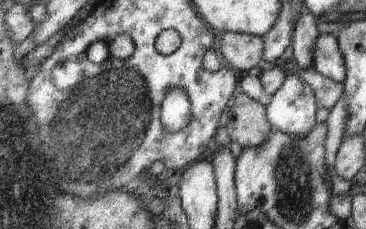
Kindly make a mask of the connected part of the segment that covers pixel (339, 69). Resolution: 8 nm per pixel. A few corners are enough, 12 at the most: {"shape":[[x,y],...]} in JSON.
{"shape":[[317,35],[311,65],[319,75],[342,83],[343,58],[333,35]]}

